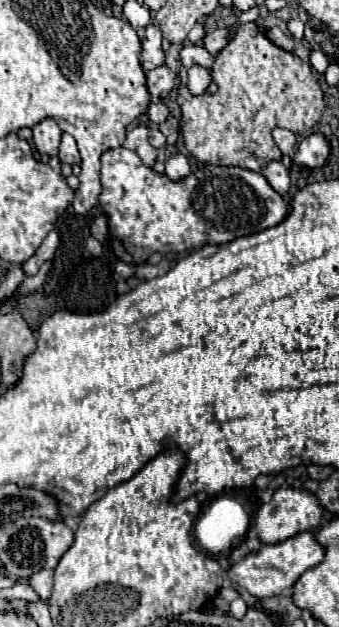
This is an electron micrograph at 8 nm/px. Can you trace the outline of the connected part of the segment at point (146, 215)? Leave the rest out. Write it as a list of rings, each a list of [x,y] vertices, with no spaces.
[[[114,148],[102,154],[102,194],[98,204],[108,214],[110,242],[112,250],[120,260],[142,262],[142,256],[152,252],[184,252],[190,248],[202,248],[204,244],[226,244],[242,236],[250,236],[280,224],[288,214],[288,202],[268,184],[268,180],[252,170],[226,168],[226,166],[206,166],[202,176],[190,174],[182,182],[172,182],[166,176],[158,176],[152,168],[144,166],[136,152],[126,148]]]

